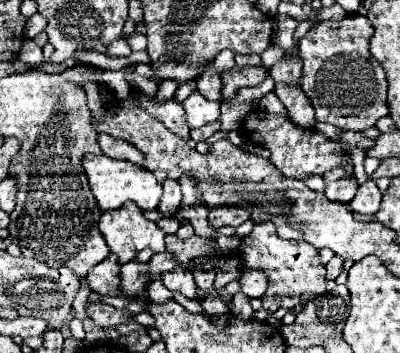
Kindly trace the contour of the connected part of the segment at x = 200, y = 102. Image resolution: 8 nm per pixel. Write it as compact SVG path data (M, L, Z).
M199 91L191 93L181 105L187 111L189 127L203 127L203 125L219 119L219 103L207 101Z

